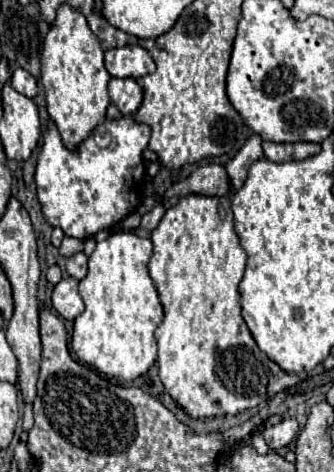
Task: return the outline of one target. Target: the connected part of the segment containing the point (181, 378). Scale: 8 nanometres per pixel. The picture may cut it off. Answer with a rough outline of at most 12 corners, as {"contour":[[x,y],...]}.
{"contour":[[229,198],[151,234],[165,392],[195,420],[295,384],[243,316]]}

